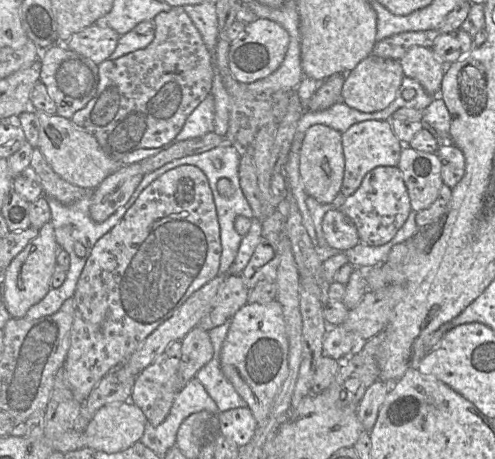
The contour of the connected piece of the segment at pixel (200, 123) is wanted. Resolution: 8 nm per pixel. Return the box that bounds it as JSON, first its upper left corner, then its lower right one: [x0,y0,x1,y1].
[173,93,214,142]

